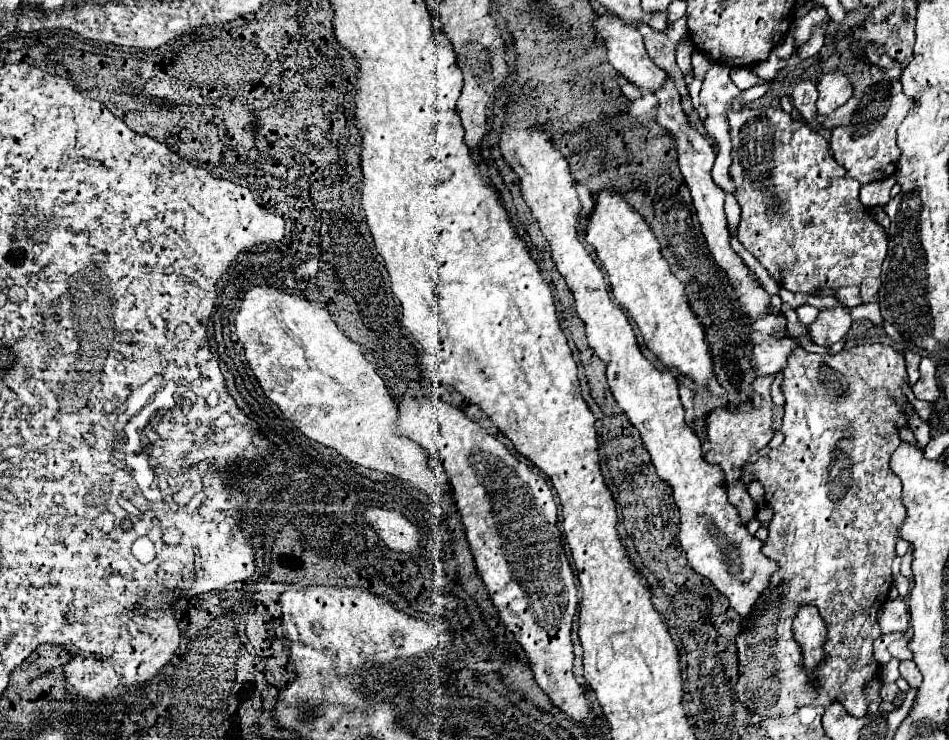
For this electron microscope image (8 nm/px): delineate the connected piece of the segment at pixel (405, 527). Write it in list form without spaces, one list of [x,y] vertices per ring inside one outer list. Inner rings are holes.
[[[368,507],[364,513],[366,521],[376,529],[382,541],[394,551],[416,551],[420,533],[416,525],[412,525],[404,515],[398,511],[386,511],[380,507]]]

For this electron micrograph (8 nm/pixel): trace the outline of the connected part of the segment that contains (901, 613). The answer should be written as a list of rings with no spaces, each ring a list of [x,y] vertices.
[[[892,599],[886,601],[878,623],[882,627],[882,633],[894,633],[894,631],[906,631],[908,629],[908,611],[904,599]]]

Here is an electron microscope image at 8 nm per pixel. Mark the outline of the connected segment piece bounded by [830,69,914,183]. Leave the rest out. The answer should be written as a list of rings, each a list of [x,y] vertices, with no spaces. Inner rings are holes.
[[[890,69],[886,77],[890,85],[884,85],[882,75],[878,75],[876,71],[874,81],[860,97],[858,111],[854,113],[850,125],[832,129],[830,149],[834,153],[834,159],[848,171],[850,177],[858,179],[860,183],[870,183],[894,175],[900,159],[900,149],[896,145],[896,129],[900,127],[902,119],[906,119],[910,105],[914,105],[914,101],[902,93],[898,69]]]

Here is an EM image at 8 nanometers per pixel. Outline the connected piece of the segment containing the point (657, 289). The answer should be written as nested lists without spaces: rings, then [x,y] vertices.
[[[598,193],[594,207],[584,215],[588,225],[584,227],[584,239],[594,247],[602,261],[616,303],[634,317],[648,349],[660,357],[664,365],[674,365],[686,377],[702,383],[714,395],[722,395],[714,367],[710,347],[704,339],[704,329],[698,317],[688,305],[684,285],[672,275],[668,261],[660,253],[660,243],[642,215],[630,207],[618,193]]]

